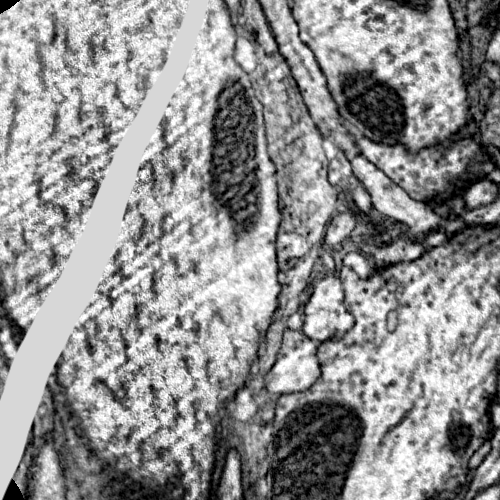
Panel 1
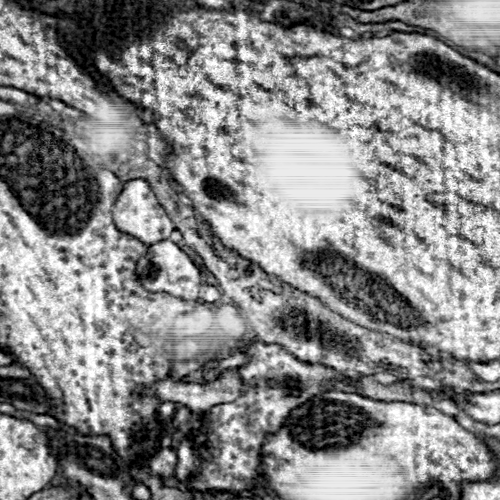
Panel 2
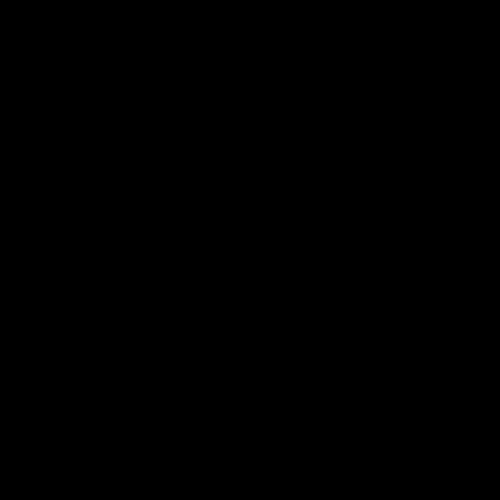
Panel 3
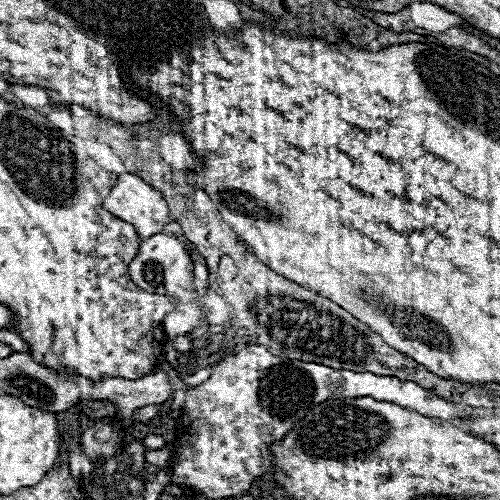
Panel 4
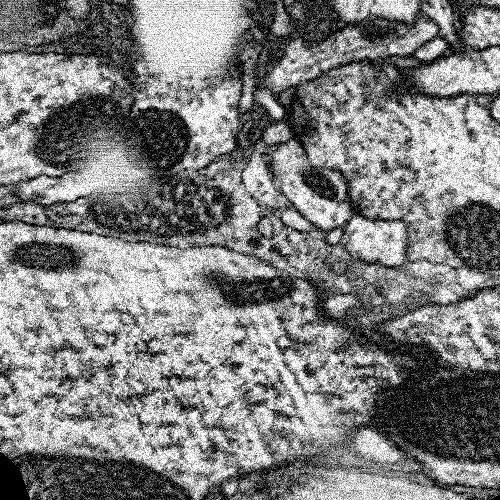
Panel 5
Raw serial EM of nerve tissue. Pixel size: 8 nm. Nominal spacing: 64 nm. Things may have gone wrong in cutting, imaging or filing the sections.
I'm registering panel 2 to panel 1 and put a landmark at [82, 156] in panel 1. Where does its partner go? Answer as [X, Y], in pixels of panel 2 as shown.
[406, 166]

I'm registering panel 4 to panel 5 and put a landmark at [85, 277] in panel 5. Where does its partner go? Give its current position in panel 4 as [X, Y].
[410, 300]

